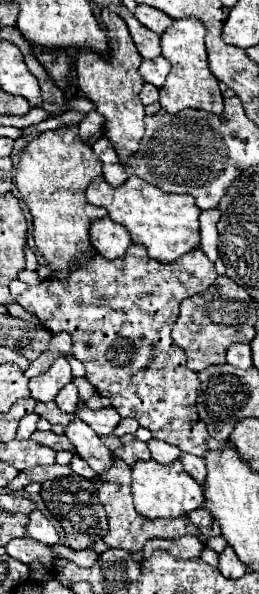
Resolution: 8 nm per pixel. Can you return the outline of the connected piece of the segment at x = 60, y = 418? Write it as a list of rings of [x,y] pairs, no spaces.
[[[40,402],[40,404],[34,408],[34,412],[36,412],[40,418],[46,418],[50,424],[62,424],[62,426],[66,426],[66,424],[76,416],[76,414],[64,414],[64,412],[60,412],[54,402],[48,402],[48,404],[42,404],[42,402]]]

